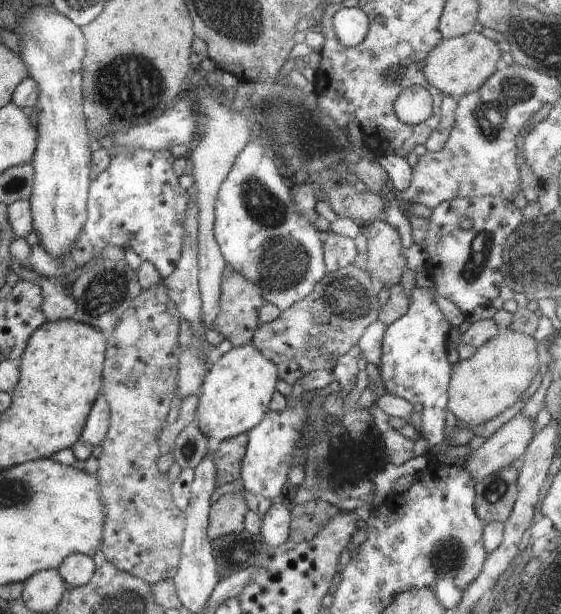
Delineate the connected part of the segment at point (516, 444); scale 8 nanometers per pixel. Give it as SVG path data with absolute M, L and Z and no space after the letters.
M520 412L497 428L478 449L473 450L463 467L474 482L503 468L512 467L512 462L526 452L534 434L534 421Z

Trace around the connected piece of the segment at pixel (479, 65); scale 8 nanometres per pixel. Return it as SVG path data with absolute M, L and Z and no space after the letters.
M474 30L459 37L441 39L436 48L426 56L423 74L428 84L443 96L457 99L478 90L496 72L502 53L494 40Z

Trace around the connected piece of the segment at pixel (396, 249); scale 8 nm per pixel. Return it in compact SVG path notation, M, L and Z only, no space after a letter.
M376 217L367 226L367 269L372 279L380 279L391 288L400 282L406 270L406 248L400 243L398 230Z

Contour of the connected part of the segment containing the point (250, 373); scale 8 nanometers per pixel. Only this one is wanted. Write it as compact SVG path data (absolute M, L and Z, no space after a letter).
M252 343L233 347L228 352L218 355L213 360L198 394L196 425L208 439L219 441L247 433L269 410L269 402L277 391L276 384L279 379L276 365L264 358Z

